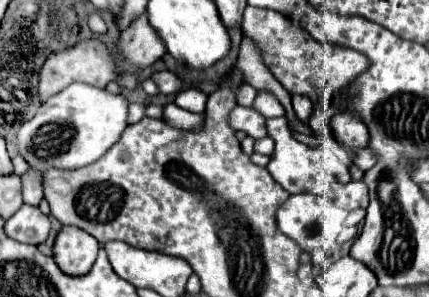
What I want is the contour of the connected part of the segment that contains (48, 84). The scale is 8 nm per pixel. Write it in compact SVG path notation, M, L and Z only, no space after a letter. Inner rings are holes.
M90 38L90 40L82 40L70 48L64 48L60 52L52 52L40 74L38 74L38 98L40 102L46 102L52 94L58 94L60 90L64 90L66 86L70 86L72 82L86 82L98 88L104 88L110 80L116 80L120 76L116 60L112 56L112 52L108 50L108 46L102 40Z

